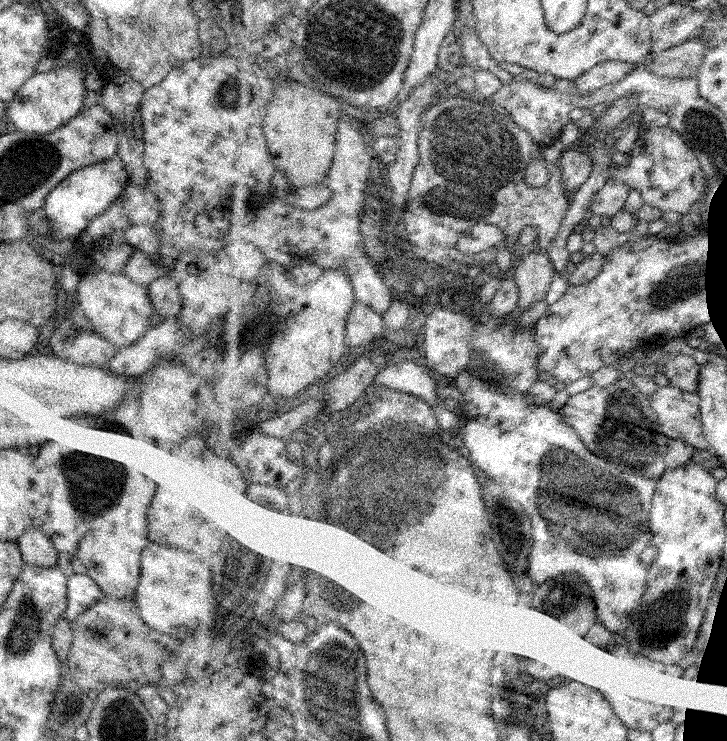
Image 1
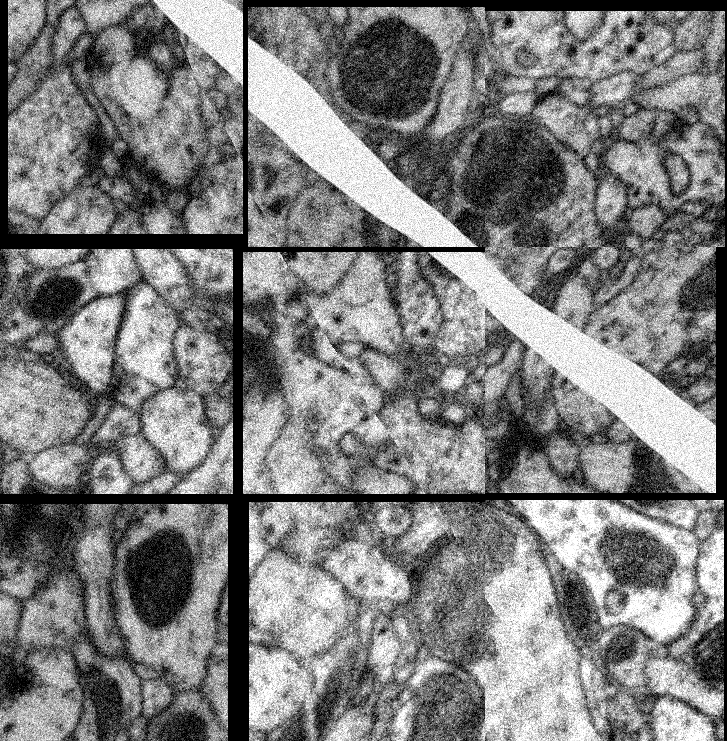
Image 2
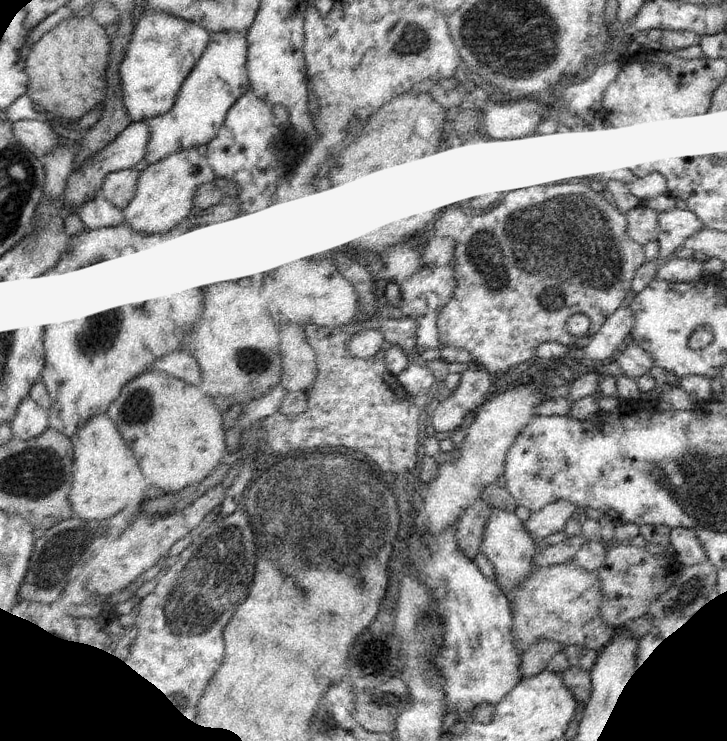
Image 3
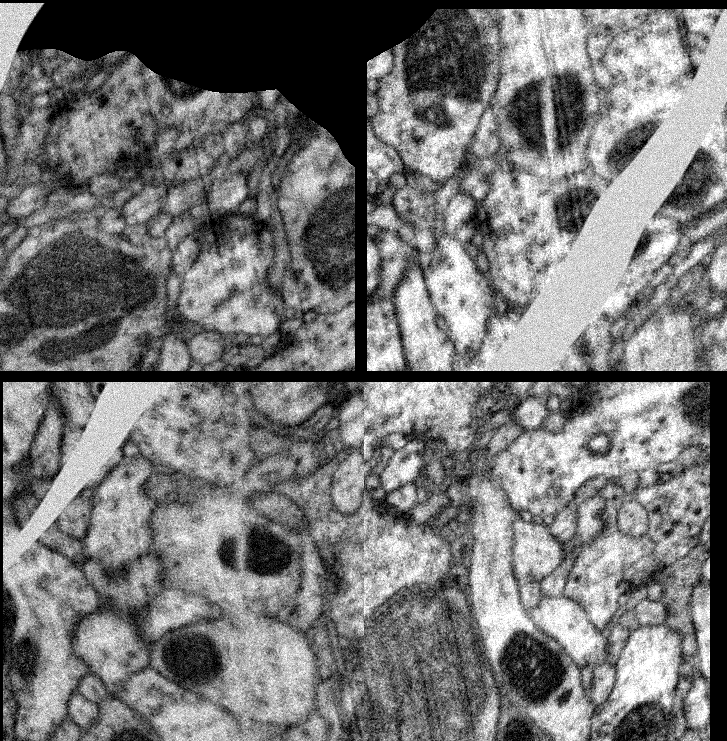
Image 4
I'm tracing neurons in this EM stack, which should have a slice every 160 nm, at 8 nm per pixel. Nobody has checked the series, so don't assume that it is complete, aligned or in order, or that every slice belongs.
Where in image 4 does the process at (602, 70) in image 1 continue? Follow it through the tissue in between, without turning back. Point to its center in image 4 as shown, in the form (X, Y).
(146, 204)

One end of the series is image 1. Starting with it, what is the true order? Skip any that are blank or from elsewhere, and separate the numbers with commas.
1, 2, 3, 4

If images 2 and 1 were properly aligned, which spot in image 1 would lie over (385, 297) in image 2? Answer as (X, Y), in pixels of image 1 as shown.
(355, 228)

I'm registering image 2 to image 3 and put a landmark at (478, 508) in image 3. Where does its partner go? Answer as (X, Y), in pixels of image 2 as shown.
(559, 461)

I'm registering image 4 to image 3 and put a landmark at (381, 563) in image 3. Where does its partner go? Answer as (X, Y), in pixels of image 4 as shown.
(483, 654)

